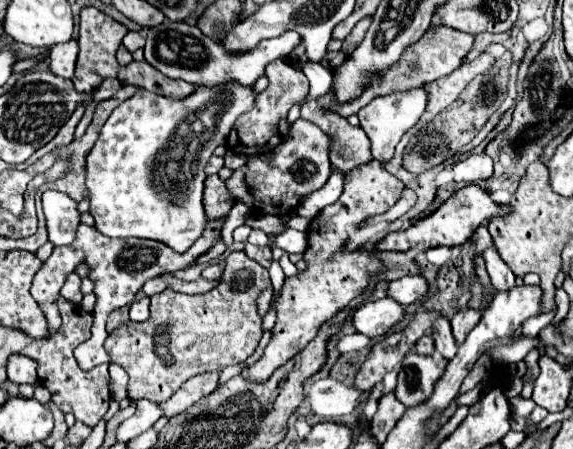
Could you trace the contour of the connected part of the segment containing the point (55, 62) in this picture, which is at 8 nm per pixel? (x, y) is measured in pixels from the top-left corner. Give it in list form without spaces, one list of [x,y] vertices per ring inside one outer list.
[[[69,40],[67,44],[57,44],[51,48],[51,72],[61,78],[73,78],[75,72],[75,60],[77,60],[79,44],[75,40]]]

